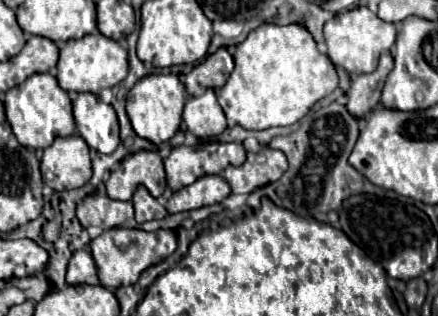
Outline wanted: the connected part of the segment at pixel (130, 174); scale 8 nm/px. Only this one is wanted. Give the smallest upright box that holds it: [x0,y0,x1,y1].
[105,151,167,201]

